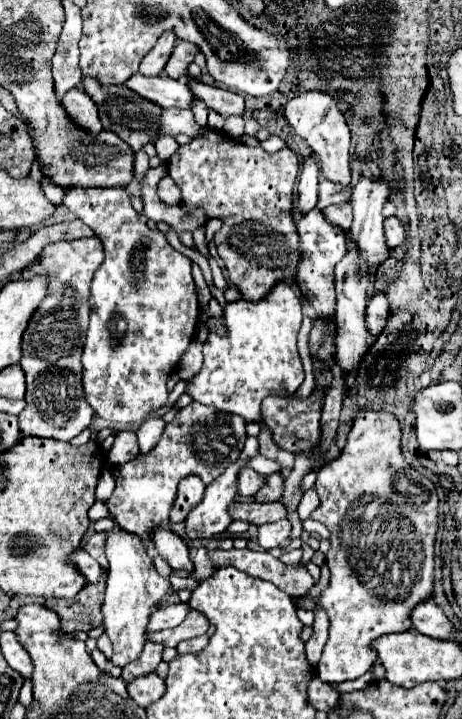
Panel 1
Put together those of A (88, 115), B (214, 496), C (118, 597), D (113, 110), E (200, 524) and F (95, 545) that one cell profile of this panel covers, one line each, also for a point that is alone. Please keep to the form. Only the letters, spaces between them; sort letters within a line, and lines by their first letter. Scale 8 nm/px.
A
B E
C
D
F

